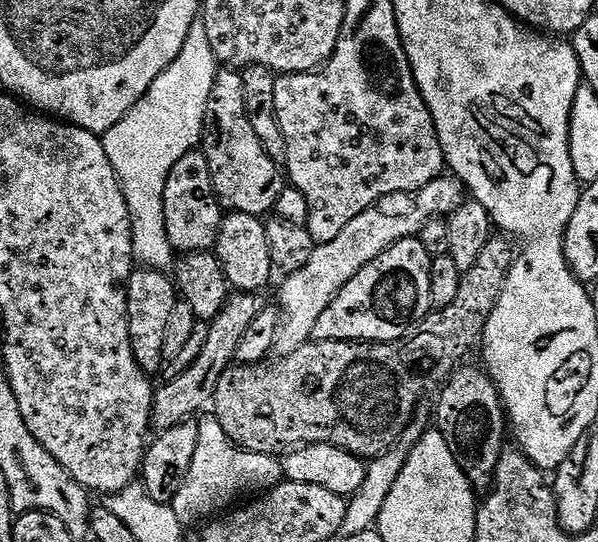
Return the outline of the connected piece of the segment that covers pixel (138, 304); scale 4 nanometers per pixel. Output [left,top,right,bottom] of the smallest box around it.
[127,267,178,375]

